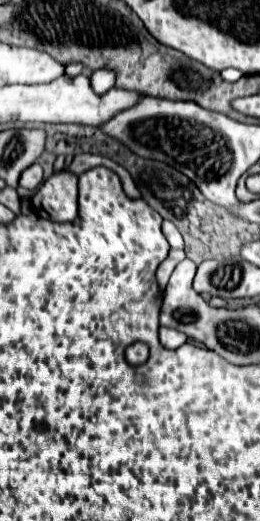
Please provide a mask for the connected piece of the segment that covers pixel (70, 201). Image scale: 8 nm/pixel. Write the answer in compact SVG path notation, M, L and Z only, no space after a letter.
M66 170L52 174L34 194L52 222L72 222L78 216L78 178Z

